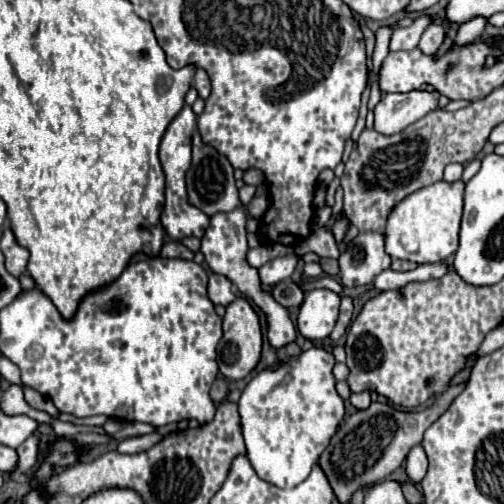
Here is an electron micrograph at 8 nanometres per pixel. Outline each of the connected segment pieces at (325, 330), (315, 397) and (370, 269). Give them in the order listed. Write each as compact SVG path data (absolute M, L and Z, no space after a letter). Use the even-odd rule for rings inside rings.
M314 288L306 292L298 310L298 332L308 340L322 340L330 336L338 320L338 308L338 294L326 288Z
M312 346L286 362L278 362L276 370L264 368L242 390L238 412L246 456L262 480L278 488L294 488L308 478L308 472L328 448L344 418L344 400L336 392L332 374L334 364L330 352Z
M360 232L340 254L340 276L344 286L370 284L382 270L390 268L392 258L384 250L384 234Z

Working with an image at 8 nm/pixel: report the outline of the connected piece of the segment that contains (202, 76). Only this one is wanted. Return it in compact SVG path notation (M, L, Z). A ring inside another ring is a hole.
M196 70L196 76L194 76L194 88L198 90L200 98L208 98L210 96L210 80L208 80L208 74L204 70Z

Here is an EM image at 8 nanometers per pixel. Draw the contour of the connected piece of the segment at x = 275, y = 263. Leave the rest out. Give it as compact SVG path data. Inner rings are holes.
M288 254L284 258L276 258L270 260L268 264L260 266L260 280L264 286L274 286L286 278L290 278L290 274L294 272L296 266L296 254Z

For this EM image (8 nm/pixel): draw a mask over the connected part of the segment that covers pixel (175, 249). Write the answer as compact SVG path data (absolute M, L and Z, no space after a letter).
M166 240L166 244L162 246L162 256L164 258L182 258L182 260L192 260L194 252L188 250L184 244L176 242L176 240Z

